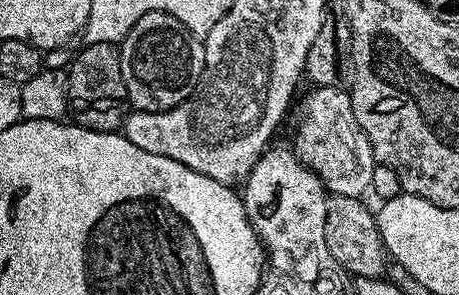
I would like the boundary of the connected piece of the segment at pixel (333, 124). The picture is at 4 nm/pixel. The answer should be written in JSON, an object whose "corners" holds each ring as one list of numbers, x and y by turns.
{"corners":[[318,86,310,91,297,114,291,149,305,166,321,177,330,195,361,198,372,184,375,159,363,128,359,128,359,120,355,120,350,91,339,86]]}

